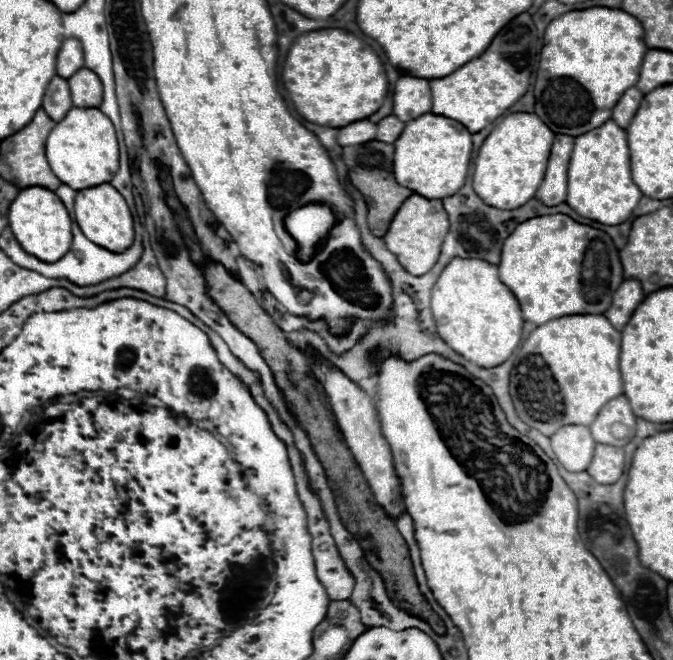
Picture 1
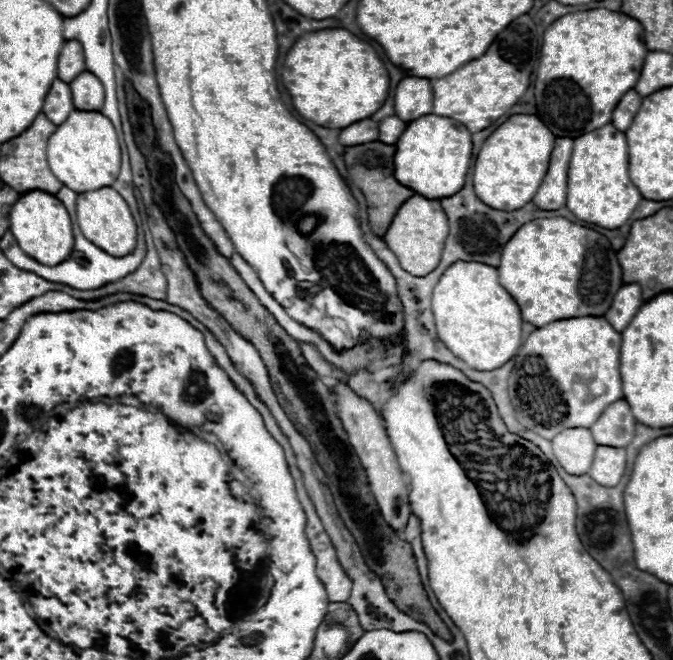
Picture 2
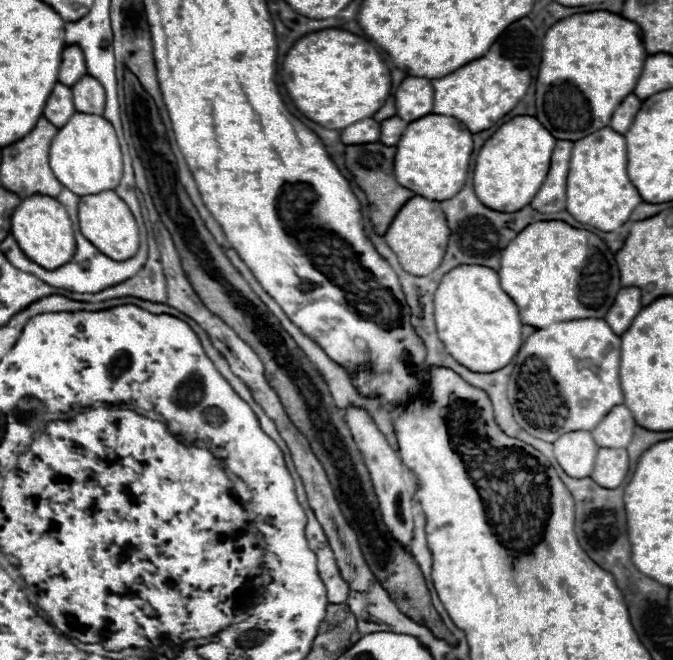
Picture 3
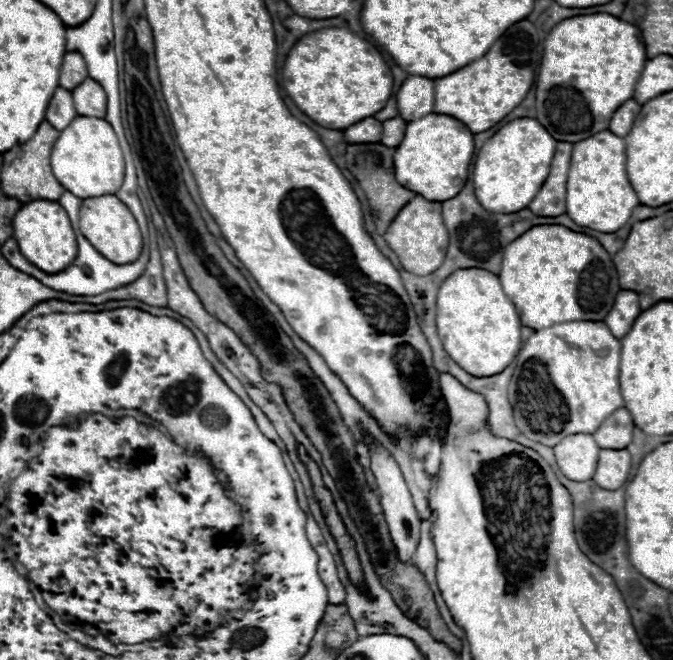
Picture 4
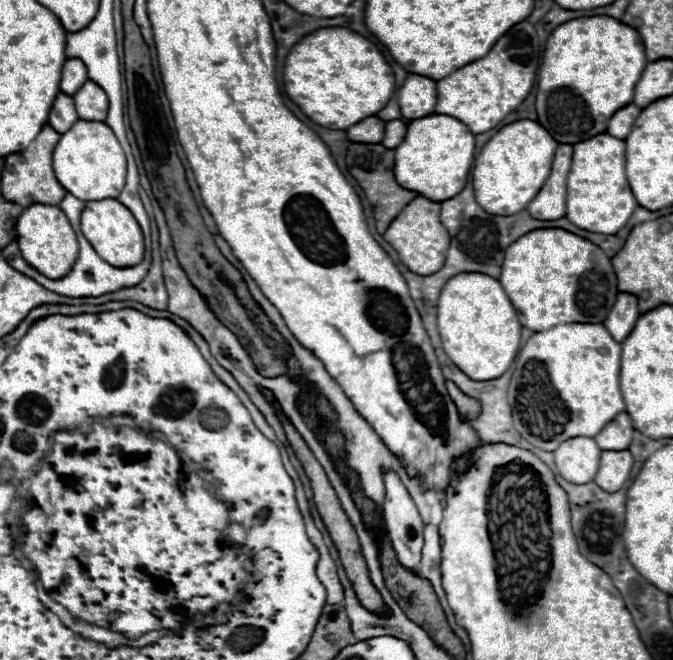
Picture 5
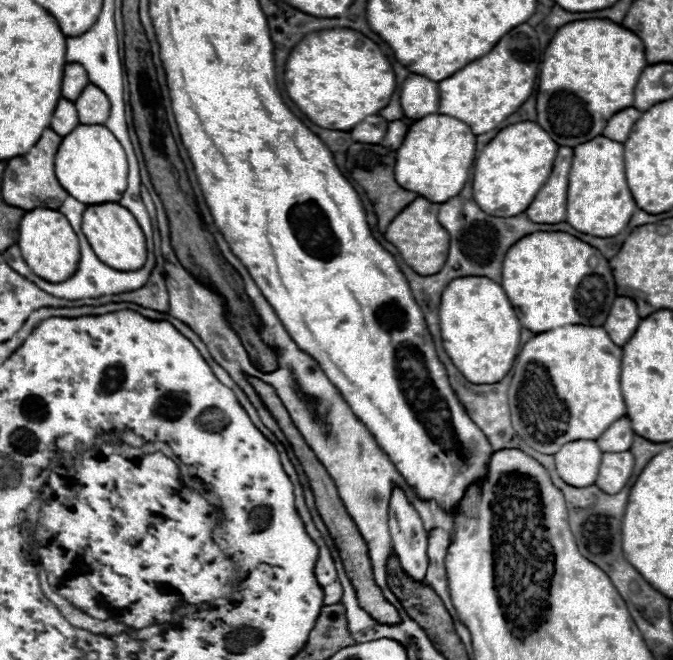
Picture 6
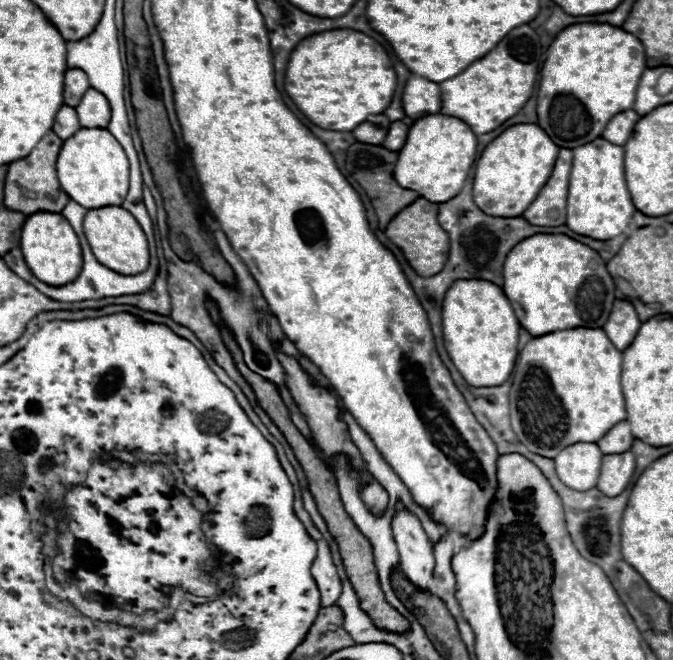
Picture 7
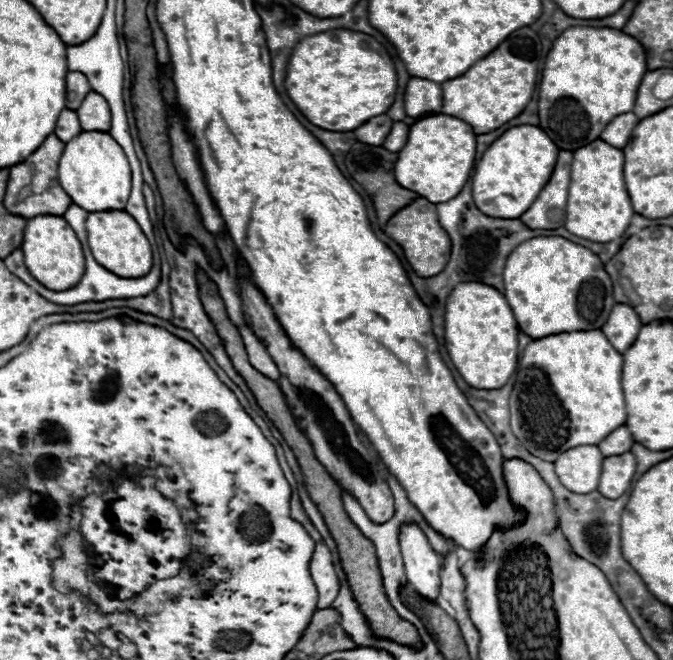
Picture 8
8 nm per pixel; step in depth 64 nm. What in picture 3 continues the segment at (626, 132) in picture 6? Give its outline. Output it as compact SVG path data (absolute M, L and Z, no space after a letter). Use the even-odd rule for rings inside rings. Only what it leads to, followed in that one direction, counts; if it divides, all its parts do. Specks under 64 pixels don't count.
M630 94L626 96L626 100L622 100L622 104L618 106L618 112L614 112L614 120L610 122L610 126L620 132L620 134L626 134L628 128L632 126L632 120L636 116L636 112L640 110L642 106L642 100L636 96L636 94Z

